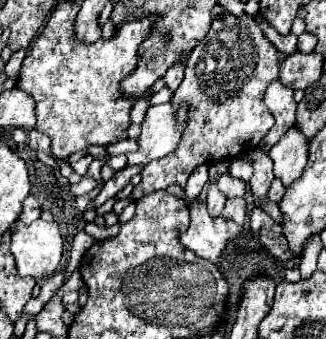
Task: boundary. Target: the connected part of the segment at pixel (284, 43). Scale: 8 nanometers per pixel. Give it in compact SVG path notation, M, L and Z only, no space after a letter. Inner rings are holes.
M260 21L260 25L262 25L262 31L264 31L264 35L274 43L274 47L278 49L278 51L282 51L282 53L286 53L286 55L292 55L292 53L296 53L298 49L296 49L296 41L298 41L298 37L296 35L280 35L280 33L276 33L274 31L274 27L272 25L266 25L264 21Z

